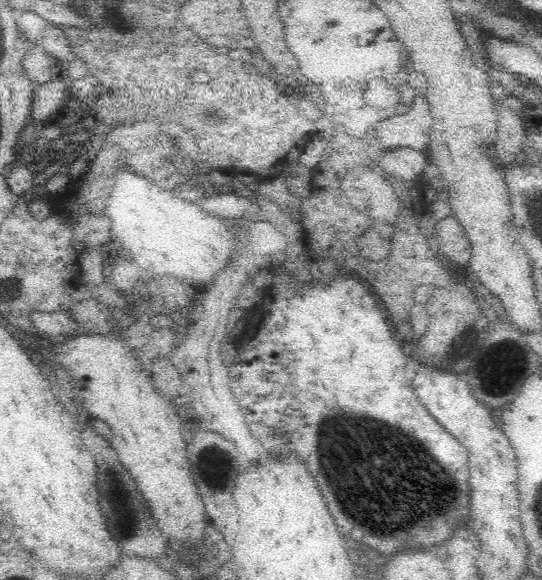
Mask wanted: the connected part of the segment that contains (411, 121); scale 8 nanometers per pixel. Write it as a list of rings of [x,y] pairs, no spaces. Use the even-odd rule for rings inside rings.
[[[419,84],[414,87],[414,93],[418,95],[411,97],[414,109],[410,109],[410,113],[378,123],[380,127],[378,139],[382,143],[388,143],[390,150],[415,148],[416,151],[427,153],[426,145],[429,143],[429,131],[433,123],[429,101]],[[386,123],[388,123],[388,129],[386,129]]]

